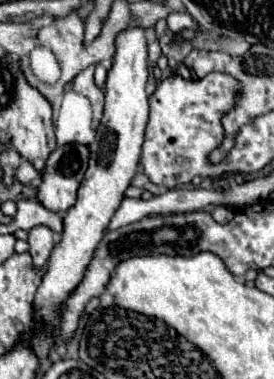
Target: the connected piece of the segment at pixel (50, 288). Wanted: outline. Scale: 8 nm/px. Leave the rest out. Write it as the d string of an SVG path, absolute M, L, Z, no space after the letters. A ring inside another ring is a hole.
M128 27L120 31L116 37L116 55L112 67L108 69L108 79L104 89L106 93L104 117L96 131L96 139L90 145L90 165L84 175L84 181L80 183L78 201L64 217L64 233L48 259L46 275L34 299L36 317L42 317L46 321L48 331L56 329L62 301L82 281L86 265L90 263L96 245L104 237L106 225L114 215L114 209L118 209L120 201L124 199L126 187L136 175L140 149L144 143L144 131L150 117L146 81L148 81L146 29Z

